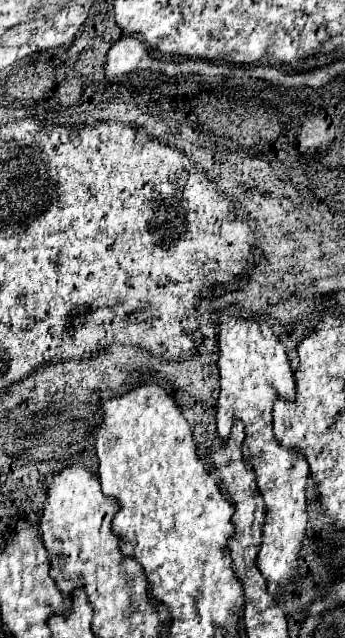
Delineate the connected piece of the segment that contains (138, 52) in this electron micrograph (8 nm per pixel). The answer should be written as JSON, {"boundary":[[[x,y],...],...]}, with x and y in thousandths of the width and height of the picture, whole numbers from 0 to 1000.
{"boundary":[[[388,56],[348,60],[307,88],[307,119],[330,122],[365,113],[383,113],[394,107],[446,107],[446,97],[464,91],[446,91],[441,82],[417,72],[412,63]]]}

